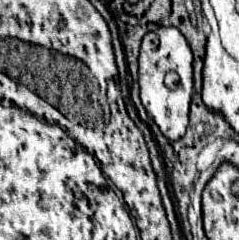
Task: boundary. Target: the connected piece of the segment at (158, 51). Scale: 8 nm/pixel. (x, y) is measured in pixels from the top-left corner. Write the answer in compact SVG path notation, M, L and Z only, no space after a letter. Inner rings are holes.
M161 26L157 32L149 32L142 39L138 57L138 85L141 88L141 104L147 114L159 126L159 130L171 140L179 140L189 124L189 102L193 96L193 54L183 38L183 34L173 26ZM169 70L175 70L181 80L177 90L169 90L163 84L163 78Z

